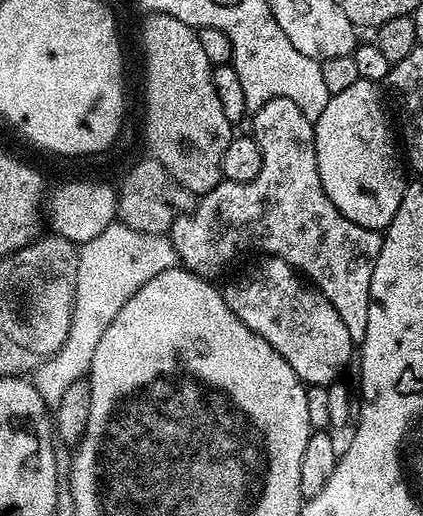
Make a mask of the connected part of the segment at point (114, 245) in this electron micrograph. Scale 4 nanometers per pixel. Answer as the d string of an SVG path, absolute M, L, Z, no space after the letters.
M120 222L109 224L107 230L103 230L103 234L98 234L96 238L91 238L91 242L80 245L77 257L79 266L77 280L73 284L73 317L69 333L58 352L51 359L44 360L31 376L31 383L42 394L50 394L49 392L60 394L70 389L73 382L86 379L91 366L91 358L95 358L95 346L99 346L99 338L103 338L103 330L107 330L107 326L115 322L115 314L119 314L119 310L127 306L127 298L131 298L131 294L135 294L139 286L151 282L155 274L176 268L179 264L177 251L168 235L156 236L139 230L131 230L131 226Z

